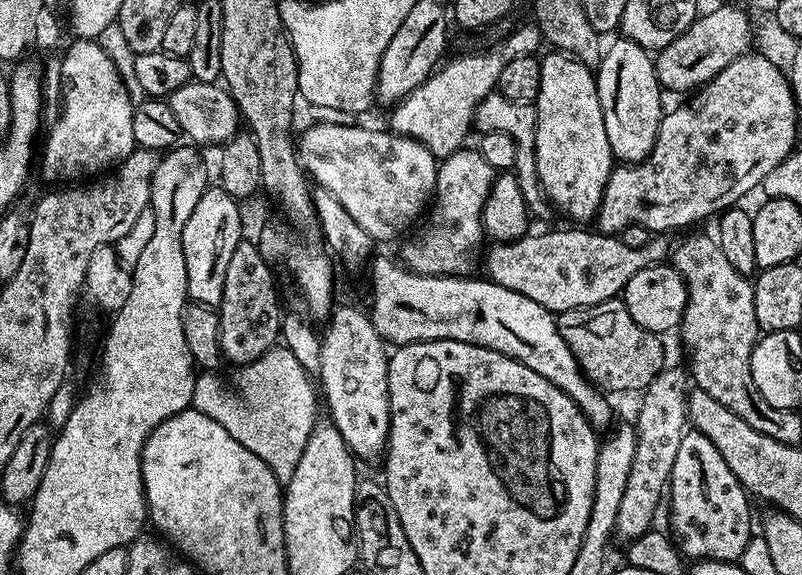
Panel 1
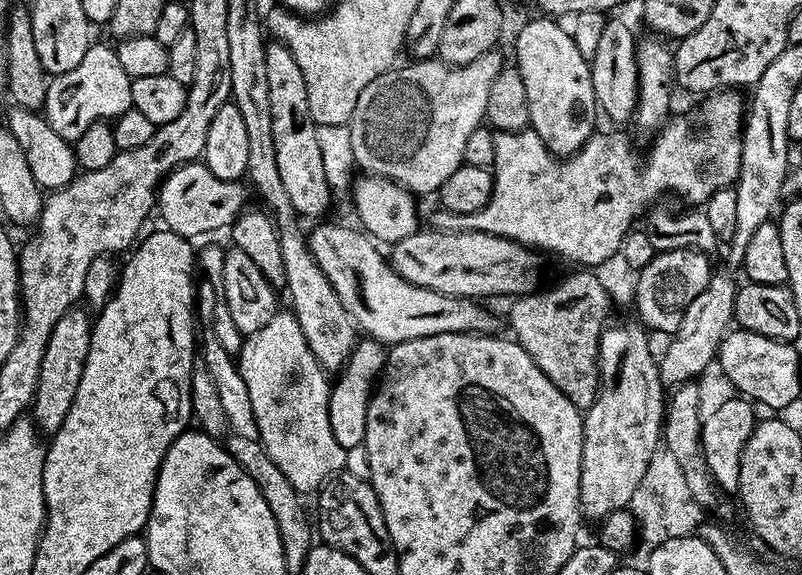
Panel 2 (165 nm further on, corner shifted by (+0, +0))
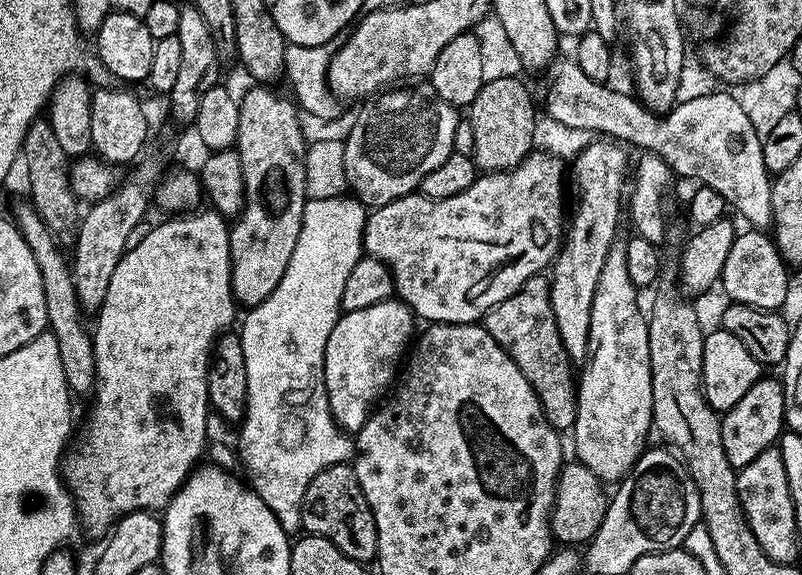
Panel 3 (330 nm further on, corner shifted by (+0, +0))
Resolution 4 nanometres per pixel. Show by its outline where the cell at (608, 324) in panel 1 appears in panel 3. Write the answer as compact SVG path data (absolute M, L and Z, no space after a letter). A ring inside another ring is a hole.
M541 274L530 278L506 302L498 302L484 315L484 329L492 335L494 342L510 354L510 358L522 370L526 382L540 400L546 418L557 430L571 430L576 421L577 377L572 376L573 361L566 354L566 346L560 337L558 322L554 320L554 310L550 306L550 280Z

